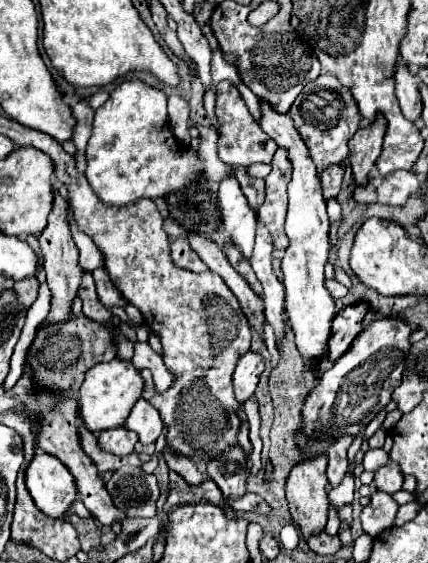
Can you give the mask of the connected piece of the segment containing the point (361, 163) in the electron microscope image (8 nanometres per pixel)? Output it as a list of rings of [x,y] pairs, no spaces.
[[[377,116],[377,120],[361,126],[349,140],[349,164],[357,184],[367,182],[367,176],[373,170],[377,156],[381,154],[383,136],[385,136],[385,118]]]

